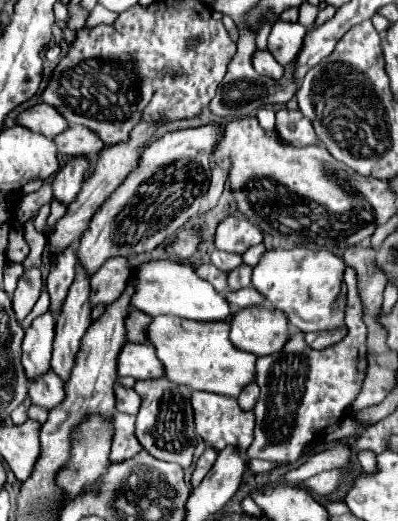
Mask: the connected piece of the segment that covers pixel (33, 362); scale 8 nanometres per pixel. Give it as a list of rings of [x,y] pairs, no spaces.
[[[50,312],[38,316],[26,330],[22,342],[22,368],[26,372],[28,384],[42,378],[50,370],[54,338],[54,318]]]

